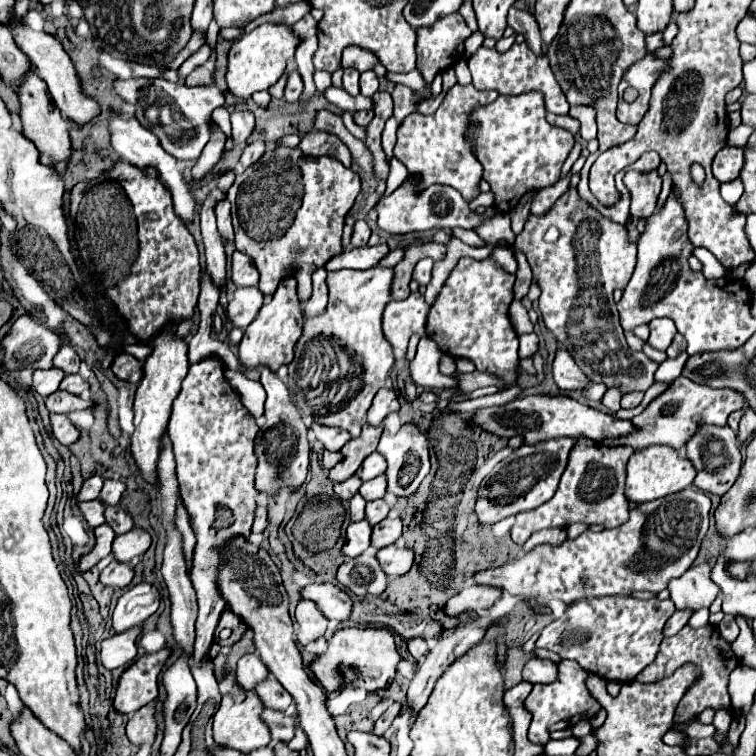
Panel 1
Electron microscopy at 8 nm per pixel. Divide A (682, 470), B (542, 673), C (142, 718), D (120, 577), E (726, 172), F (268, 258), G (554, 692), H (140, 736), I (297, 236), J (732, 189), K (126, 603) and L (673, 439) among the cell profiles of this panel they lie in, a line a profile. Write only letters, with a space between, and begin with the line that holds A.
A
B
C H
D
E
F I
G
J
K
L

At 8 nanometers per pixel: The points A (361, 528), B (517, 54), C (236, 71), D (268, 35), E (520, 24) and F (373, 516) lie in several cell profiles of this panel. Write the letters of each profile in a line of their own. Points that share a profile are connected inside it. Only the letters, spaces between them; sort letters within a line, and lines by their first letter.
A
B
C D
E
F

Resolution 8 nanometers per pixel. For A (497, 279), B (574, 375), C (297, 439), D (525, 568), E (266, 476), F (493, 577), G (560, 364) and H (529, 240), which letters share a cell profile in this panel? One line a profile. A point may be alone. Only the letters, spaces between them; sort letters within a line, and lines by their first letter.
A
B G
C E
D F
H

